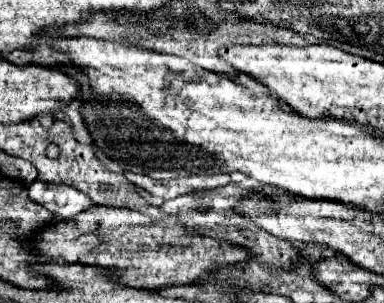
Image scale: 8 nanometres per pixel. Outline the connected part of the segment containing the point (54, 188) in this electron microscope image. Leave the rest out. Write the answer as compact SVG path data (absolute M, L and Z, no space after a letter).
M34 180L28 188L28 196L30 200L36 200L38 204L62 218L72 218L92 208L92 200L84 192L68 184L48 184Z

